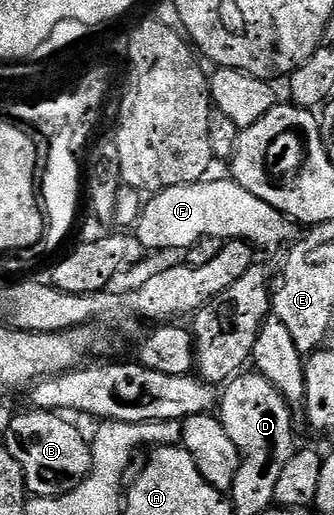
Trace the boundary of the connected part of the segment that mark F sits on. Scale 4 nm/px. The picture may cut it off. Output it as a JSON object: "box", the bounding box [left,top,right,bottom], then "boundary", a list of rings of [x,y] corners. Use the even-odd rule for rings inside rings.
{"box":[138,177,291,251],"boundary":[[[207,177],[196,183],[176,185],[151,194],[147,198],[150,200],[147,201],[142,216],[138,219],[139,245],[147,247],[150,251],[166,251],[169,247],[185,249],[191,247],[203,235],[216,237],[223,241],[243,241],[258,249],[261,249],[261,247],[274,247],[277,243],[282,242],[285,244],[291,238],[291,220],[270,205],[268,201],[256,197],[256,193],[249,191],[241,182],[238,183],[238,181],[230,177],[225,178],[213,179],[213,177]]]}

